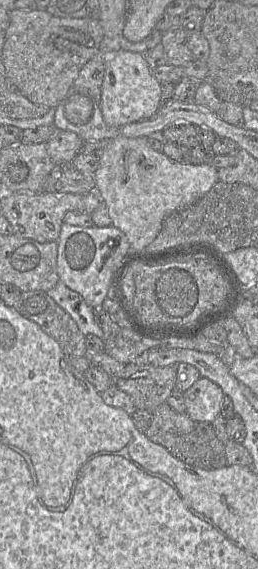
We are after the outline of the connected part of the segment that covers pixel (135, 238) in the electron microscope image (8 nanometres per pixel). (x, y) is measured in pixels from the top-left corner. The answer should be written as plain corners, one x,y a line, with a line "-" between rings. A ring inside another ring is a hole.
117,136
100,157
96,172
95,191
108,208
112,226
127,237
132,250
144,250
158,236
166,217
185,209
201,199
218,181
218,169
211,164
179,163
170,160
163,152
155,151
146,142
146,137
128,138

